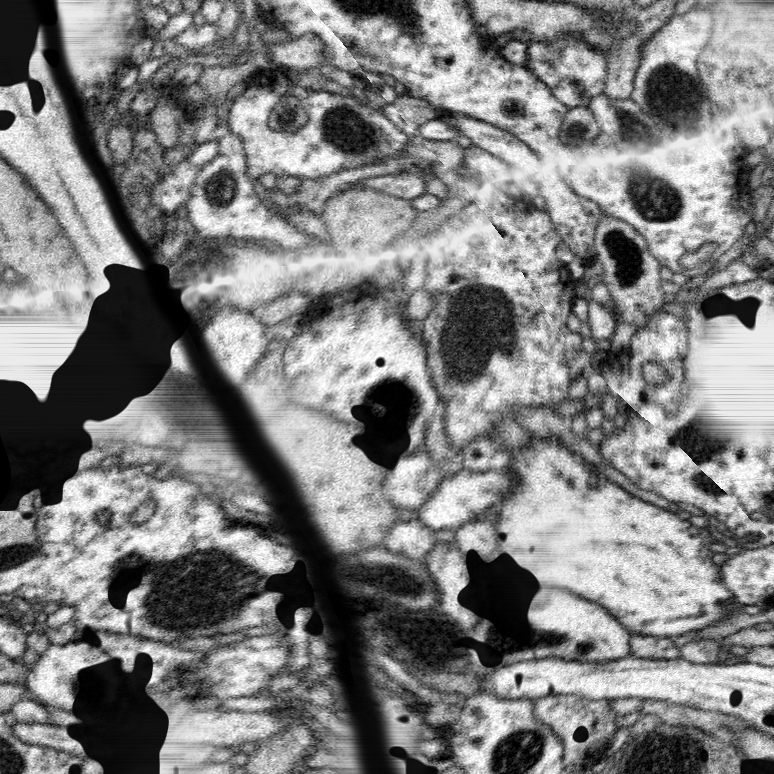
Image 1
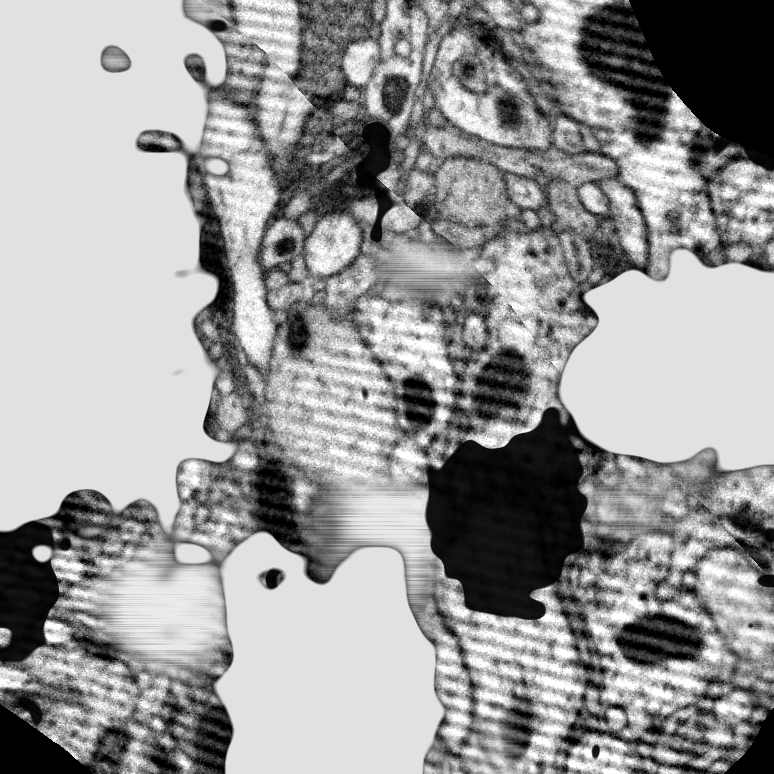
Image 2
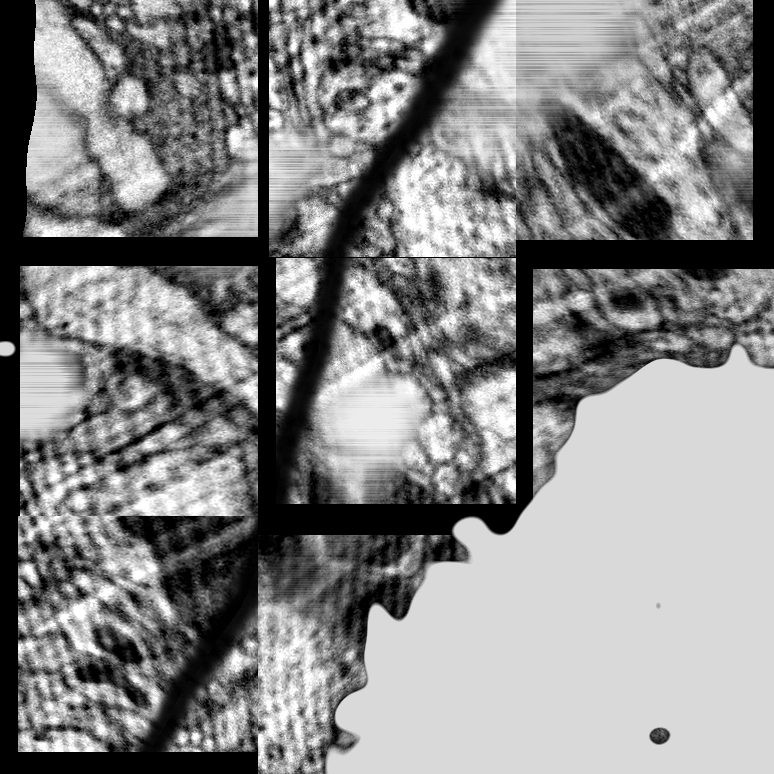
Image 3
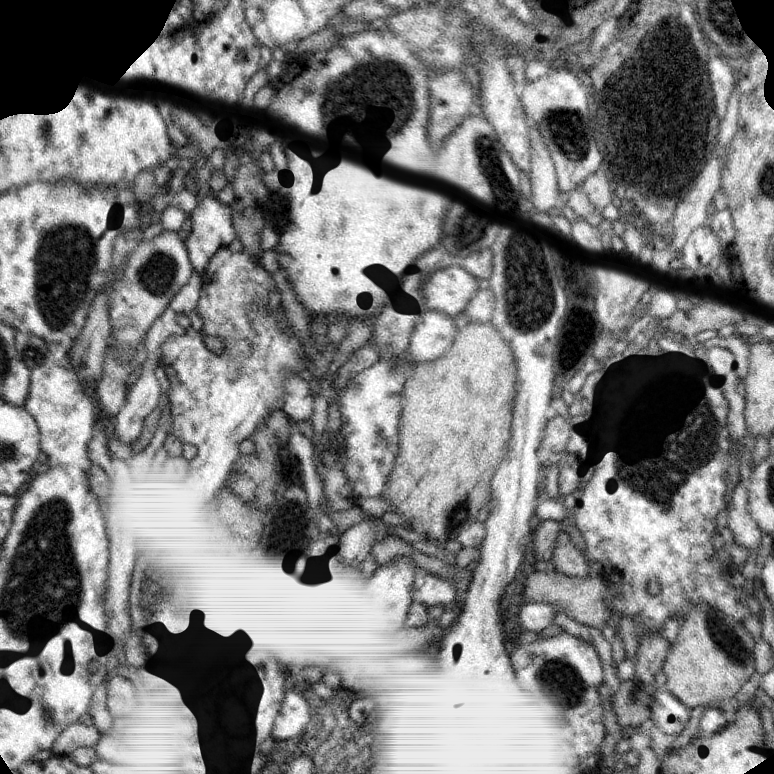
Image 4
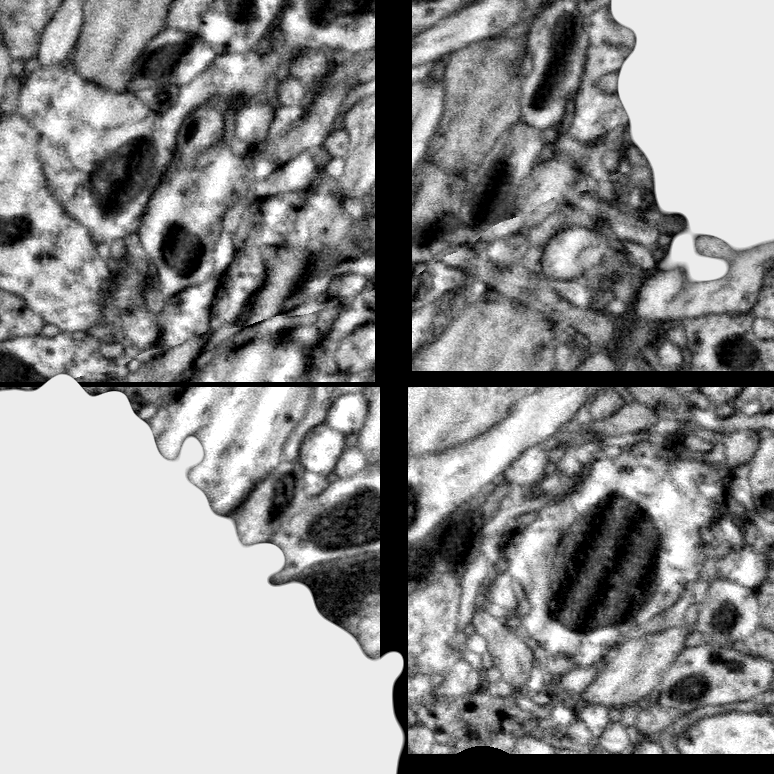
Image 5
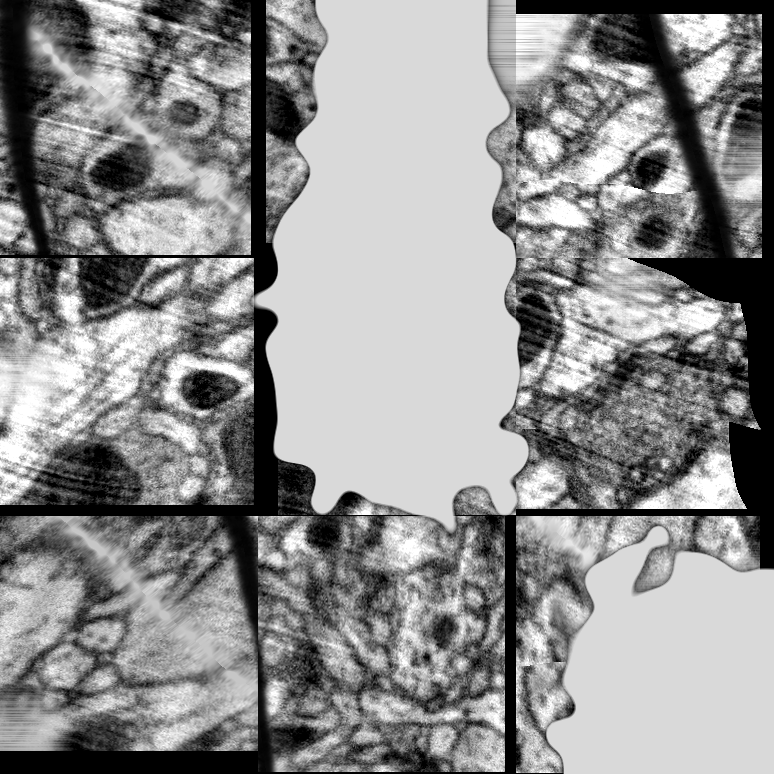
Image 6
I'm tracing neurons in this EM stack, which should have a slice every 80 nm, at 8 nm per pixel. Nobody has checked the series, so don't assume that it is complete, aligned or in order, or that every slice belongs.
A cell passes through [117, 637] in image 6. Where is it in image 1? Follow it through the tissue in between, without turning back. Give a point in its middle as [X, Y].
[412, 481]

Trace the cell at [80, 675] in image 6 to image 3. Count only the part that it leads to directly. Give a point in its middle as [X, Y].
[438, 441]

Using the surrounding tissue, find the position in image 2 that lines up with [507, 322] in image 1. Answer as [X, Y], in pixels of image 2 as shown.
[524, 405]

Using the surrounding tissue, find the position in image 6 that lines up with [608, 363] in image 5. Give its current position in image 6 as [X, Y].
[316, 652]

